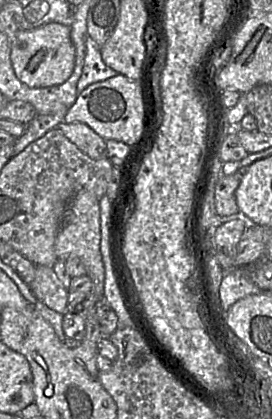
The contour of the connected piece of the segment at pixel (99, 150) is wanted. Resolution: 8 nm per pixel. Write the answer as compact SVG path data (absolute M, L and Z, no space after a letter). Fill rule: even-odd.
M60 123L58 128L84 154L92 159L107 158L106 140L82 123Z

